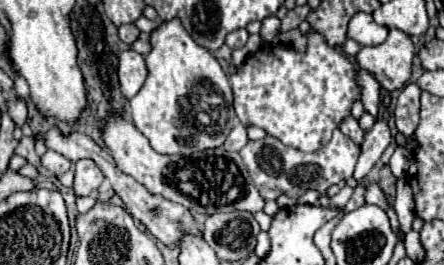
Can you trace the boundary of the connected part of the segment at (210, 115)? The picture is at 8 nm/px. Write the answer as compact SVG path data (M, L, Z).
M180 20L162 22L160 28L152 32L150 44L152 52L146 56L146 66L150 70L148 80L142 90L130 100L130 114L134 126L150 140L150 146L160 154L192 156L194 152L220 148L236 124L236 114L232 108L232 88L218 60L188 36Z

